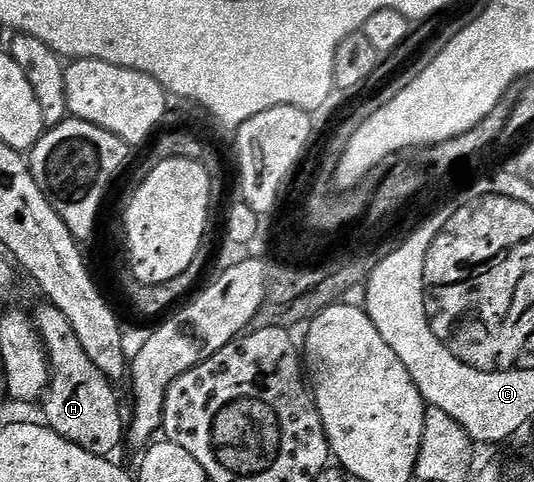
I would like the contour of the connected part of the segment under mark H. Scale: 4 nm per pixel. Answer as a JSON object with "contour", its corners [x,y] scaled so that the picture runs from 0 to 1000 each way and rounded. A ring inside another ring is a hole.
{"contour":[[[81,627],[62,647],[62,670],[81,707],[92,749],[92,803],[79,832],[84,878],[109,905],[167,934],[176,946],[206,948],[234,913],[234,863],[223,857],[223,830],[215,824],[215,805],[193,770],[159,734],[129,660],[114,651],[101,631]]]}

